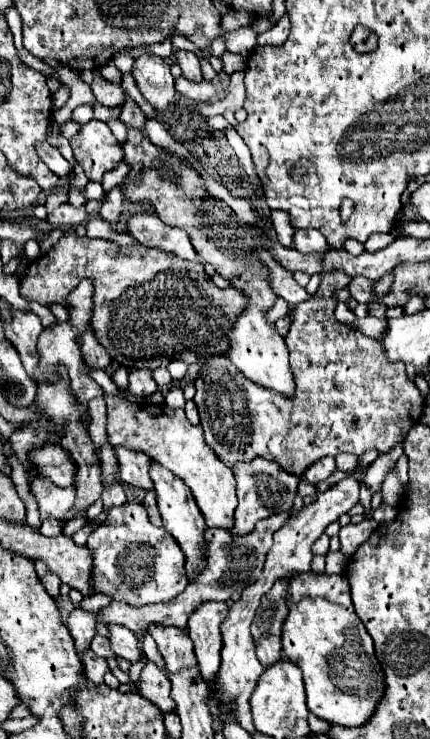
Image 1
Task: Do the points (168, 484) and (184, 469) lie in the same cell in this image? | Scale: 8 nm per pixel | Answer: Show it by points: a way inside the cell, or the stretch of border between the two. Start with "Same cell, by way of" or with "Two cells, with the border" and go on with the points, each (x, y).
Two cells, with the border (151, 459), (160, 462), (164, 468), (170, 470), (172, 474), (175, 474), (188, 486), (194, 495), (200, 512), (203, 514), (207, 527)

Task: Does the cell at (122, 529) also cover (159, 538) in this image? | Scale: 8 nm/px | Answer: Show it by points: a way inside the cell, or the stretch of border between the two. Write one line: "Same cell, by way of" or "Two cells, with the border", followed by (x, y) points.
Same cell, by way of (124, 531), (143, 535)

